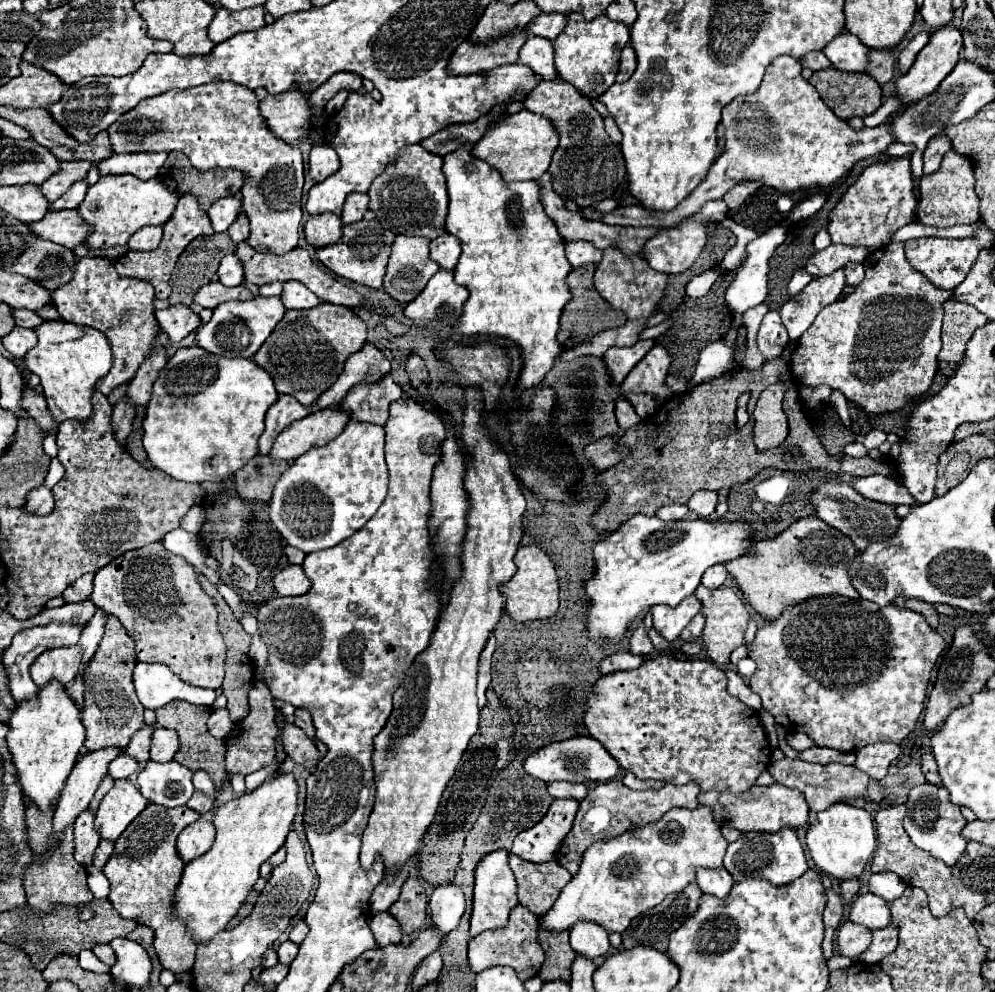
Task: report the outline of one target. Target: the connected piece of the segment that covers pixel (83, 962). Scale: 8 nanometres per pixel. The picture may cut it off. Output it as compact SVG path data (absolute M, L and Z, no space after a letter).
M82 950L82 952L78 954L78 960L80 960L80 966L82 966L82 968L92 970L92 972L108 972L108 970L110 970L108 966L104 966L104 964L94 956L92 950Z

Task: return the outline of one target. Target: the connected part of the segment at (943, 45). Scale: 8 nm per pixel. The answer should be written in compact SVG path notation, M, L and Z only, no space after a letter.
M944 26L940 30L936 30L932 36L930 36L930 42L926 44L926 48L920 52L920 56L916 58L916 62L912 64L912 68L908 70L908 74L900 76L896 80L896 94L906 102L906 104L912 104L912 102L918 102L922 98L926 98L928 94L932 94L938 84L954 70L954 66L958 64L960 60L960 50L962 50L962 32L954 26Z

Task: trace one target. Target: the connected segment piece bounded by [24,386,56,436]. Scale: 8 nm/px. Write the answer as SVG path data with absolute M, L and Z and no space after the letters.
M28 386L28 390L26 390L26 394L24 394L24 410L28 410L30 416L40 424L44 436L48 436L52 430L56 430L56 422L54 422L50 410L48 410L46 400L44 400L42 396L34 394L34 392L30 390L30 386Z

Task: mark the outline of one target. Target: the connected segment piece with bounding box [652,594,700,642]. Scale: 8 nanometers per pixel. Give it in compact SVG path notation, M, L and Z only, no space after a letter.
M694 594L688 596L688 600L682 600L676 608L664 608L662 604L658 604L656 608L652 608L654 628L668 642L674 642L680 636L682 628L686 628L686 624L698 612L700 612L700 600Z

